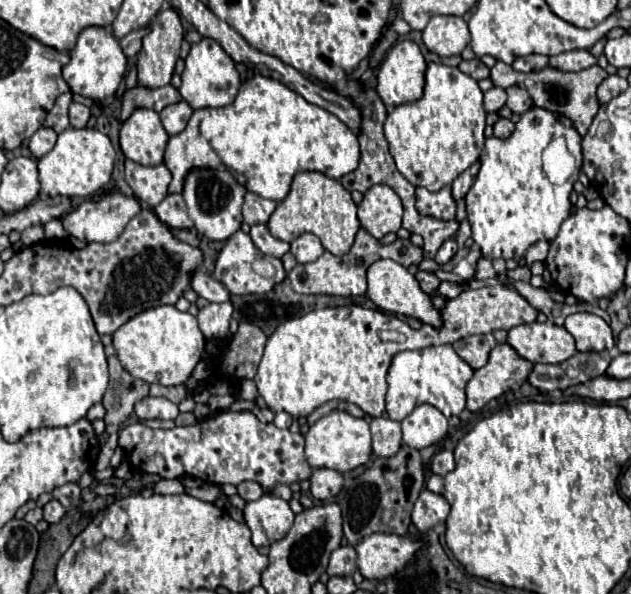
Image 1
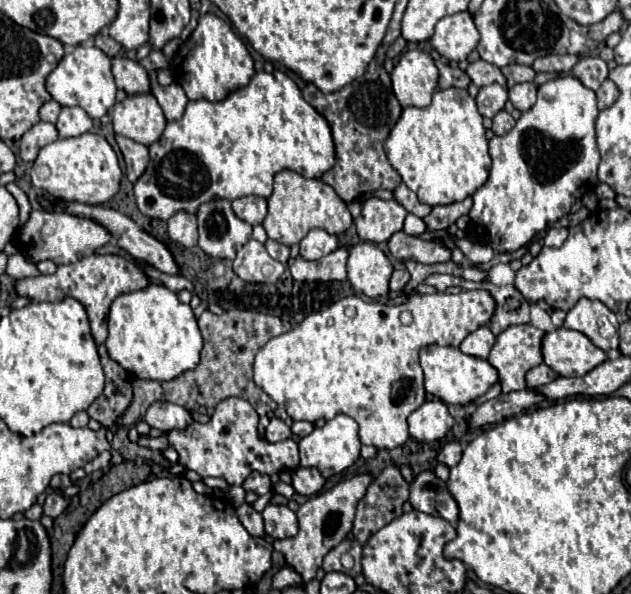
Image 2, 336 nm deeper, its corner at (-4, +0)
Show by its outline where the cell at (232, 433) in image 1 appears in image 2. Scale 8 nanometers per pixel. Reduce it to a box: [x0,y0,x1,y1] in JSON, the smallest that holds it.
[168,398,300,486]

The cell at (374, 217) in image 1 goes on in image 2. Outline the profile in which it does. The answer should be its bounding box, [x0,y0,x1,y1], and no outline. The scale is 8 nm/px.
[354,198,406,242]

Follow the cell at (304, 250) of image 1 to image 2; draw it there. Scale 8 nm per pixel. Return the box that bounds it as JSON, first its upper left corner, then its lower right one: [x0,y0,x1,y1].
[300,230,340,260]

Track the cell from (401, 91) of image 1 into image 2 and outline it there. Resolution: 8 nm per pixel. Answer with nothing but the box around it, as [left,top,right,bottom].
[390,48,438,108]

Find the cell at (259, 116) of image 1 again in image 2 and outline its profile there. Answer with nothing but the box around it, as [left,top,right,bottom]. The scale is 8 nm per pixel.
[134,70,334,220]

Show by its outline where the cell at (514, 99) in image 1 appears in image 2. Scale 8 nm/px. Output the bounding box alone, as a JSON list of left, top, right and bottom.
[508,82,536,112]

